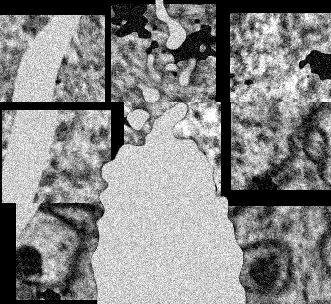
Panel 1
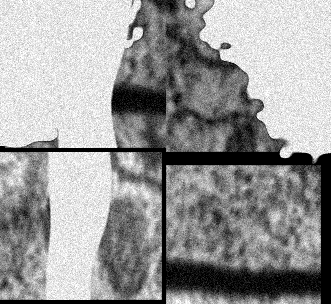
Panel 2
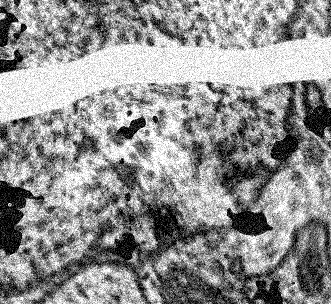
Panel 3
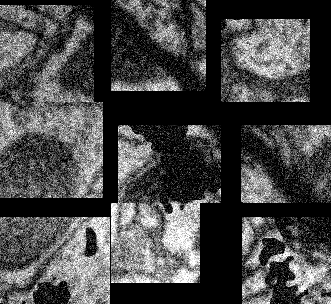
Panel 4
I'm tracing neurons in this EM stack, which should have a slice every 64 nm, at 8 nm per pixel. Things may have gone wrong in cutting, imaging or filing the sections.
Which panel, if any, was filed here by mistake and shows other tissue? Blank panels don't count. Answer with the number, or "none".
4

